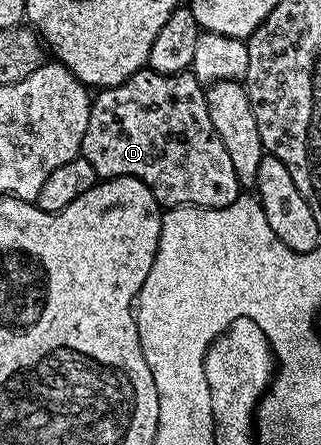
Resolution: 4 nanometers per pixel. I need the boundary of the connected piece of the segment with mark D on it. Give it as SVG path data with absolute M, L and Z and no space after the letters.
M144 68L129 76L127 82L100 89L91 104L81 156L93 164L100 179L140 178L163 208L225 208L241 197L241 187L237 172L233 172L229 152L225 152L225 144L221 144L221 136L217 136L217 128L213 128L213 120L209 120L204 83L196 80L190 72L158 74L153 69Z

